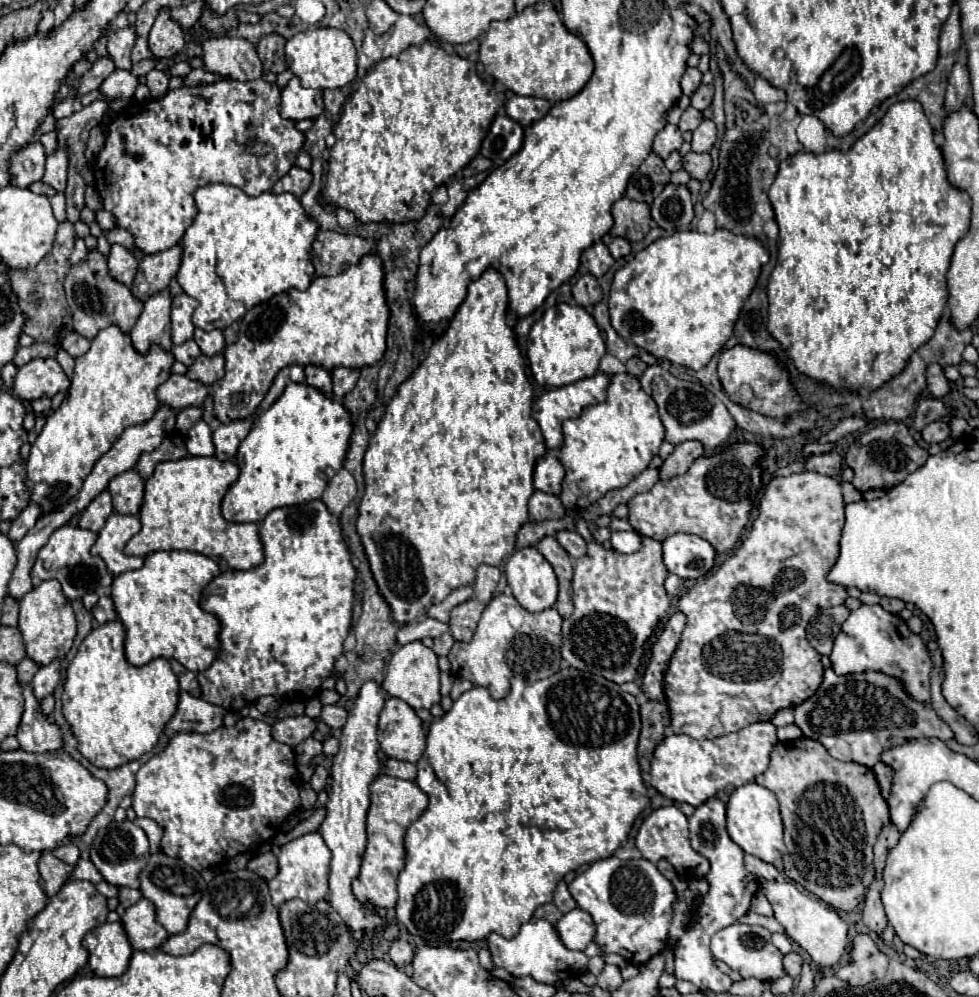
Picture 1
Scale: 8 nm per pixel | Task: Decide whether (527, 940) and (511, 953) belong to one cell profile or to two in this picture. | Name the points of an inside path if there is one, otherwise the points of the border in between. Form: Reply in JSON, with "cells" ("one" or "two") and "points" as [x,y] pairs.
{"cells":"one","points":[[520,949]]}

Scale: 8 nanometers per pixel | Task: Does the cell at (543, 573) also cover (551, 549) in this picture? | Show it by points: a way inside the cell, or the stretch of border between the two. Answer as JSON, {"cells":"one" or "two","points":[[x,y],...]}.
{"cells":"two","points":[[536,546],[536,549],[544,555],[546,561],[552,565],[554,573],[557,575],[559,591],[555,607]]}

